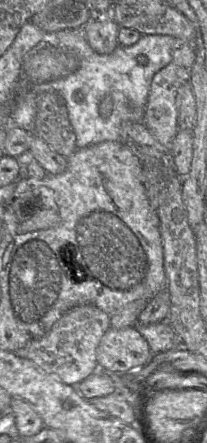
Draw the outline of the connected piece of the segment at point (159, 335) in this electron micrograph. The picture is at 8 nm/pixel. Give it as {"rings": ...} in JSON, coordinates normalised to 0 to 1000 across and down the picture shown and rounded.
{"rings":[[[812,727],[647,736],[710,770],[734,799],[807,792],[899,790],[899,779]]]}

